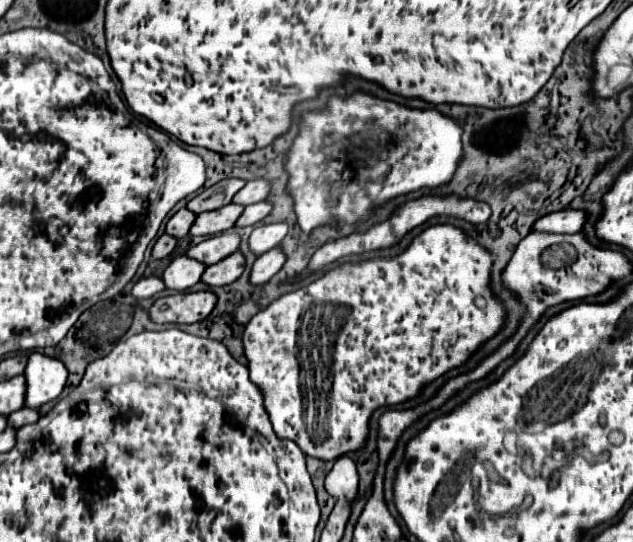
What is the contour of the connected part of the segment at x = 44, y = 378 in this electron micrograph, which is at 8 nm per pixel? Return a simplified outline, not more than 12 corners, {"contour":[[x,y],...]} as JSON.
{"contour":[[33,352],[25,406],[55,400],[69,372],[59,358]]}

